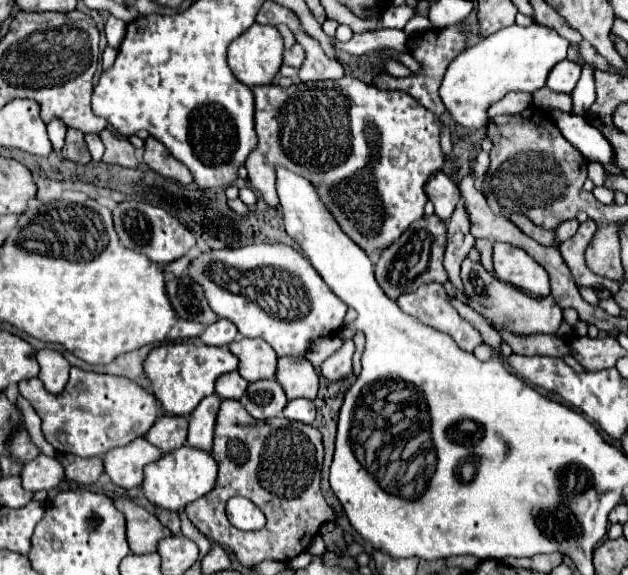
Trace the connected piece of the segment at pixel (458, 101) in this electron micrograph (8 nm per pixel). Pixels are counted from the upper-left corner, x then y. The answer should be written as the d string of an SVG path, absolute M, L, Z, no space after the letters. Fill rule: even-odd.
M534 22L528 28L508 26L480 40L476 46L460 52L448 66L440 86L440 98L450 118L464 128L482 128L488 124L486 110L512 90L534 92L546 84L554 64L566 58L568 42L552 28Z

